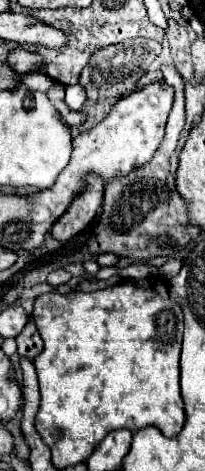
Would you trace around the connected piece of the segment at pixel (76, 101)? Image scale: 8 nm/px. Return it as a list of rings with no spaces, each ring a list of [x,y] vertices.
[[[79,84],[67,86],[65,92],[67,92],[67,94],[65,94],[65,102],[67,102],[69,110],[79,110],[79,108],[85,104],[85,90],[83,90]]]

